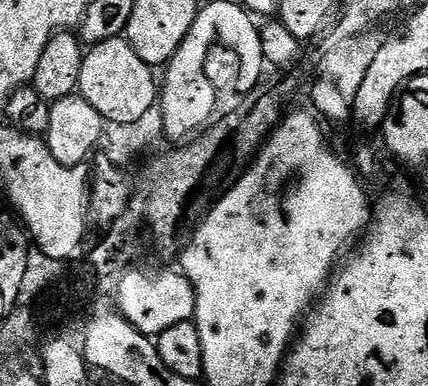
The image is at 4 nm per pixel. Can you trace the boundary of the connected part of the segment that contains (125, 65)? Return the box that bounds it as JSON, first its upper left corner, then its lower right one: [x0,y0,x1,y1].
[78,38,157,123]

